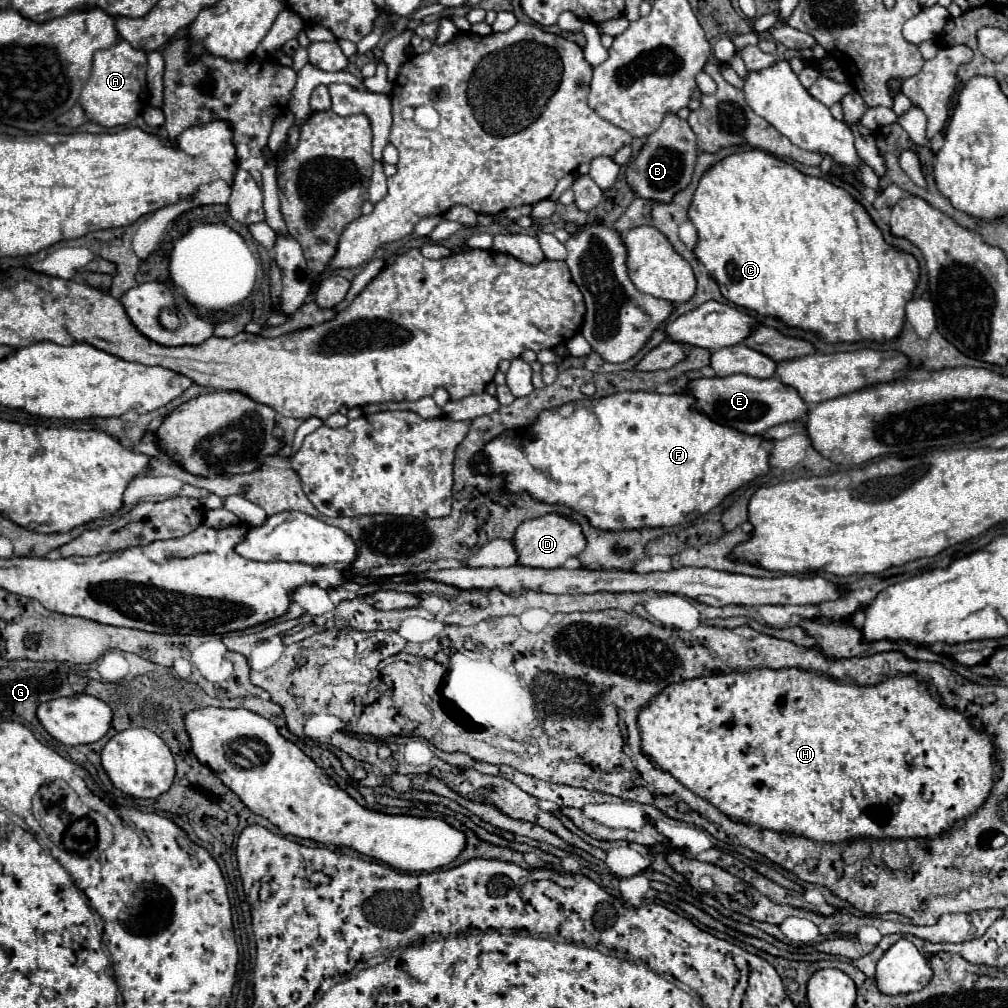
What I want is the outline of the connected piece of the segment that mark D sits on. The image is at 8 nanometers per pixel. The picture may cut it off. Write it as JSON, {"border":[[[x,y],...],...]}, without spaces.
{"border":[[[548,513],[530,521],[524,521],[516,533],[514,533],[514,547],[520,555],[518,563],[526,567],[546,567],[556,569],[562,567],[568,557],[576,557],[586,547],[586,537],[582,533],[582,527],[558,513]]]}

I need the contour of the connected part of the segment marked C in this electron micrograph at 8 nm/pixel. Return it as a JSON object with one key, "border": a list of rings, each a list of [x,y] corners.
{"border":[[[762,149],[734,153],[698,181],[688,217],[698,231],[694,255],[714,275],[722,295],[750,311],[782,319],[790,327],[818,333],[824,341],[888,341],[904,323],[904,305],[918,281],[918,261],[888,245],[868,211],[842,187],[800,173],[792,163]]]}

